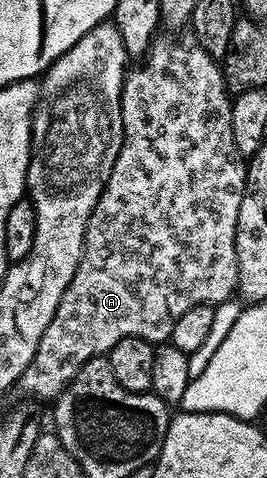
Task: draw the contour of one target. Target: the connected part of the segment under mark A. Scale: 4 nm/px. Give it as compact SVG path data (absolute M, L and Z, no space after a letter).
M186 35L182 41L161 41L154 40L149 46L149 52L145 54L140 63L128 70L123 83L123 91L121 92L121 110L123 111L123 147L119 151L119 159L115 159L115 167L111 171L111 175L107 179L107 183L103 187L103 195L99 195L99 203L95 203L95 211L91 215L91 219L87 223L87 231L85 232L85 242L83 243L83 255L79 267L75 271L75 275L71 279L71 283L67 287L67 291L63 291L63 299L59 299L59 307L55 311L55 315L51 319L51 323L47 327L47 331L43 331L43 339L39 339L39 351L35 351L35 359L31 359L31 363L27 367L27 371L23 371L23 375L17 380L16 388L22 389L29 397L38 397L41 401L52 402L60 397L61 392L69 386L75 379L75 375L79 375L79 371L91 359L108 354L111 347L115 347L115 343L119 343L119 339L127 339L128 337L138 337L139 339L147 339L154 343L168 342L171 335L171 327L175 327L175 322L183 319L183 315L187 315L187 311L191 311L191 307L196 305L212 305L217 306L221 301L230 300L234 296L237 289L237 256L235 255L235 235L237 234L237 224L239 223L239 203L243 203L243 195L245 194L245 171L247 168L246 158L241 156L239 147L235 147L235 135L231 135L231 107L233 102L229 88L225 86L225 71L220 60L212 57L192 35Z

